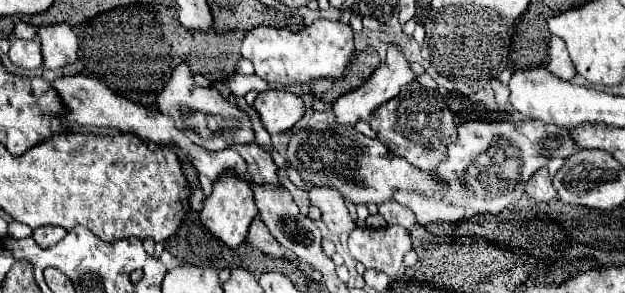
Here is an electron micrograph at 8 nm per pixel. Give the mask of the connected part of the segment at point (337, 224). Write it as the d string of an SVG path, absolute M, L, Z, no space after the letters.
M310 189L310 201L322 211L322 221L334 235L350 235L354 231L354 221L348 213L344 197L336 189Z

